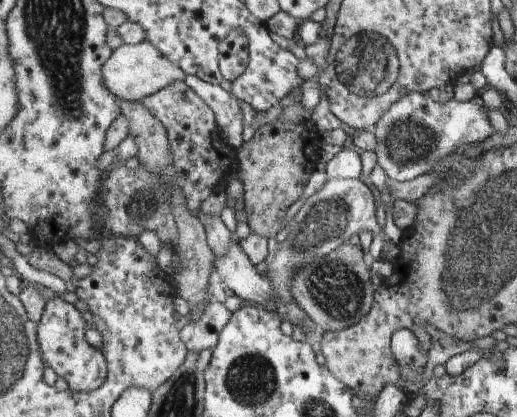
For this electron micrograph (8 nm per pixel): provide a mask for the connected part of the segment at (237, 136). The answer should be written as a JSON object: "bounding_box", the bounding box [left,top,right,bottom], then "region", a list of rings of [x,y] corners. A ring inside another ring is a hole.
{"bounding_box":[182,74,243,148],"region":[[[186,74],[186,80],[182,81],[198,96],[201,96],[214,111],[214,118],[216,118],[222,140],[230,147],[241,148],[243,144],[242,110],[240,110],[238,98],[225,92],[218,84],[211,84],[191,74]]]}

